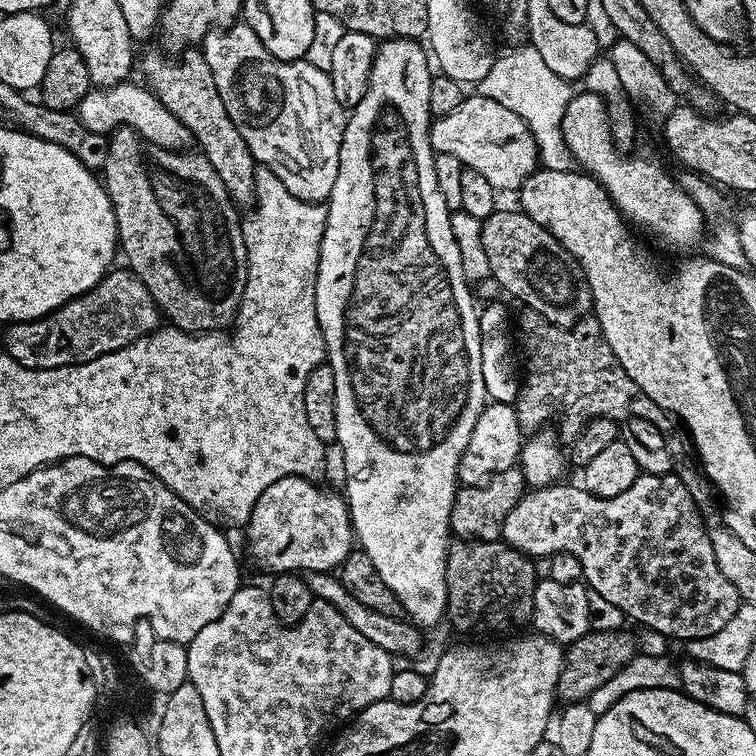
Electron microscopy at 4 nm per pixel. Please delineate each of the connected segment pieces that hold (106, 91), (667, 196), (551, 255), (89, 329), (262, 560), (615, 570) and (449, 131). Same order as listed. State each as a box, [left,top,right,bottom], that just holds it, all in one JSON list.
[[78,82,190,152],[559,91,706,254],[481,210,592,328],[6,266,162,368],[246,476,354,573],[502,474,742,642],[428,94,538,193]]

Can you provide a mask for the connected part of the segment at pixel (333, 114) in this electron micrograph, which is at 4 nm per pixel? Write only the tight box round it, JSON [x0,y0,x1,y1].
[202,22,348,201]

